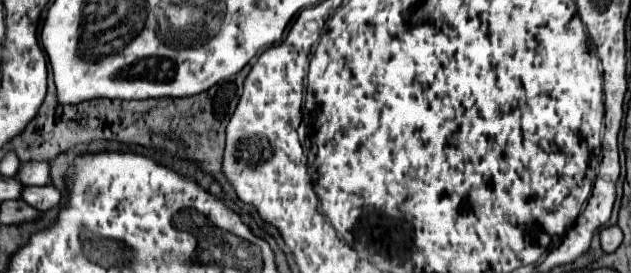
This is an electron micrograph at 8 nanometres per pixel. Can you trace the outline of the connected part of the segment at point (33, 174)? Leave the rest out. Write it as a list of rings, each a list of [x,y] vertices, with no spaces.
[[[24,163],[20,167],[18,179],[24,185],[48,185],[50,183],[50,163]]]

